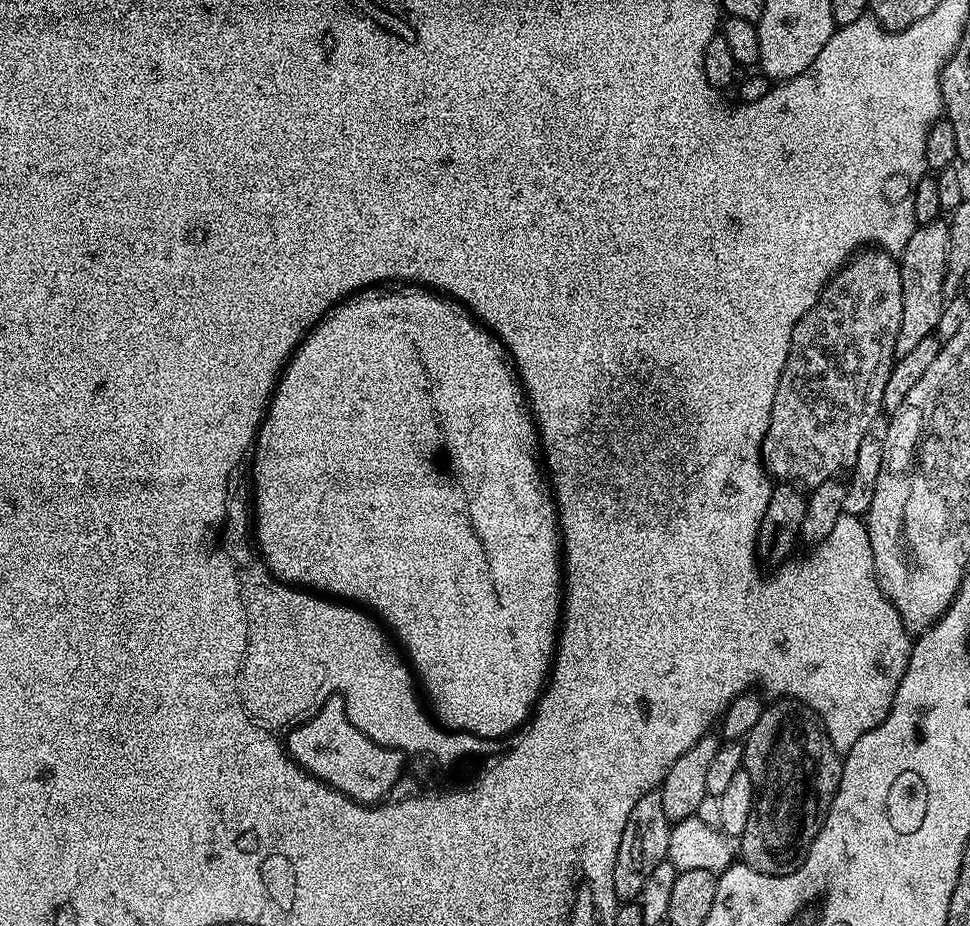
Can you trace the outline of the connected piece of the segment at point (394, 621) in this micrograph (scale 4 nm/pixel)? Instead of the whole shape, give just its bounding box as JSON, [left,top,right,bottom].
[250,286,562,738]

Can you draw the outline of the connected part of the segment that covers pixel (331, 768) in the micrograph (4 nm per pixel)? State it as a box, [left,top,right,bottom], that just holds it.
[286,702,406,806]

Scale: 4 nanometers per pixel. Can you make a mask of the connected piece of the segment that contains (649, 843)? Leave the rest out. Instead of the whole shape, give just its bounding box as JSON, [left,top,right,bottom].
[614,791,672,902]

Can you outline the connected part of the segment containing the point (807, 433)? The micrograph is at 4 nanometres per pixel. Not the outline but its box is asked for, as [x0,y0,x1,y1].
[760,246,902,490]

